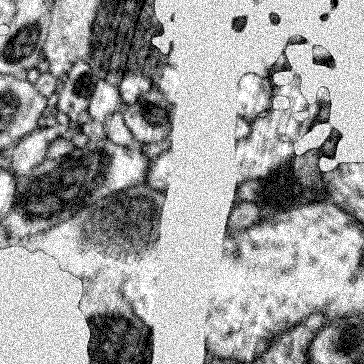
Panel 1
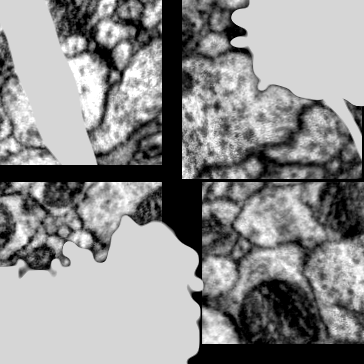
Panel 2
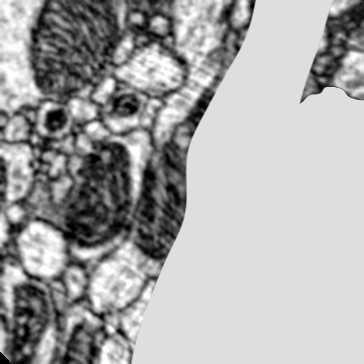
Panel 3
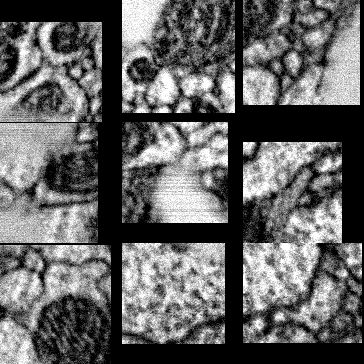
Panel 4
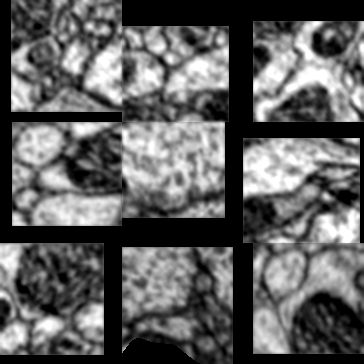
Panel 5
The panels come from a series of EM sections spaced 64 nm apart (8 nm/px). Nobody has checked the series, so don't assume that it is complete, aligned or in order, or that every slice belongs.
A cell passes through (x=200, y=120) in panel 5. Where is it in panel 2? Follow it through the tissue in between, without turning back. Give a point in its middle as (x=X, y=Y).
(x=212, y=44)

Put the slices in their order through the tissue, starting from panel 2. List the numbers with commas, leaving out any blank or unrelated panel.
2, 3, 4, 1, 5

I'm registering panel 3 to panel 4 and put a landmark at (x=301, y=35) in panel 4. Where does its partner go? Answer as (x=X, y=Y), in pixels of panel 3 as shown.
(x=142, y=6)

